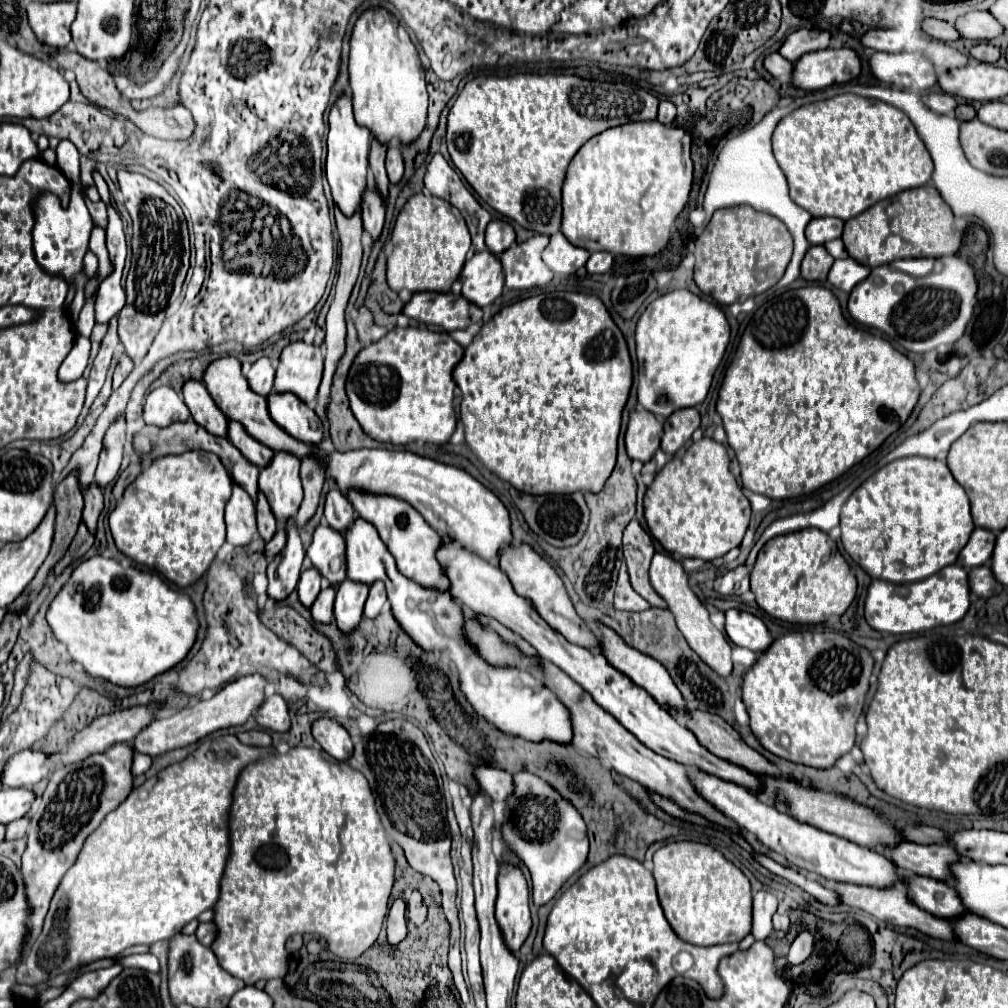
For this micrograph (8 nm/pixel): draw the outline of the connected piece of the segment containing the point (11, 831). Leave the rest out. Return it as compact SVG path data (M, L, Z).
M29 818L13 820L13 822L7 826L7 840L17 840L17 838L23 838L23 836L27 836L29 824L31 824L31 820L29 820Z

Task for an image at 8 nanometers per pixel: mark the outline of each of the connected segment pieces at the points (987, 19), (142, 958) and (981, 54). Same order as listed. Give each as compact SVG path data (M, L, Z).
M969 12L955 20L955 28L963 38L993 40L1003 34L1001 24L989 12Z
M131 954L131 956L115 956L113 958L123 968L141 968L147 972L159 972L159 960L153 954Z
M981 42L981 44L977 44L977 46L971 48L971 56L975 60L979 60L979 62L995 64L999 60L999 50L993 44L989 44L989 42Z

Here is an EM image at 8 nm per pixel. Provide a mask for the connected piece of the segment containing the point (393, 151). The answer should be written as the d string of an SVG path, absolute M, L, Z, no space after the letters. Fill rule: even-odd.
M393 142L387 148L387 174L389 174L389 180L393 184L399 182L403 176L403 154L401 154L399 142Z

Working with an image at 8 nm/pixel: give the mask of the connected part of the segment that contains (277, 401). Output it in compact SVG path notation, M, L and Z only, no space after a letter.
M271 394L269 396L269 414L271 418L293 438L305 442L305 444L323 444L329 440L325 428L321 430L311 430L309 428L309 420L315 418L315 412L303 404L301 400L297 400L297 396L285 394Z

